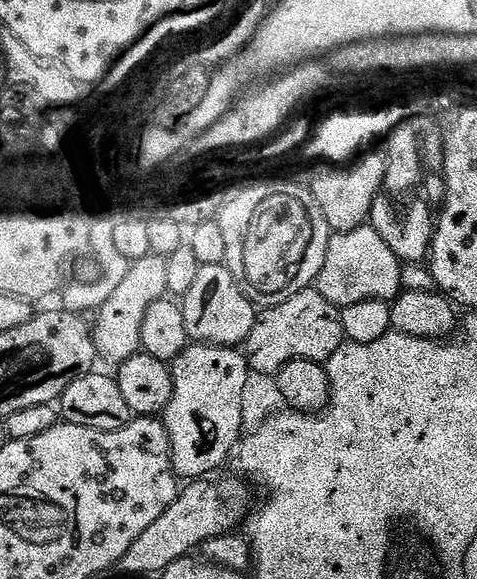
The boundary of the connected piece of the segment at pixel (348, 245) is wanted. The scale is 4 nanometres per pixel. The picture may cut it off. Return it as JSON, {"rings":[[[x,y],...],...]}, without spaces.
{"rings":[[[366,224],[354,230],[342,230],[330,237],[315,289],[338,308],[367,298],[393,300],[403,290],[402,265],[401,259],[391,252],[387,240],[383,240],[373,226]]]}

